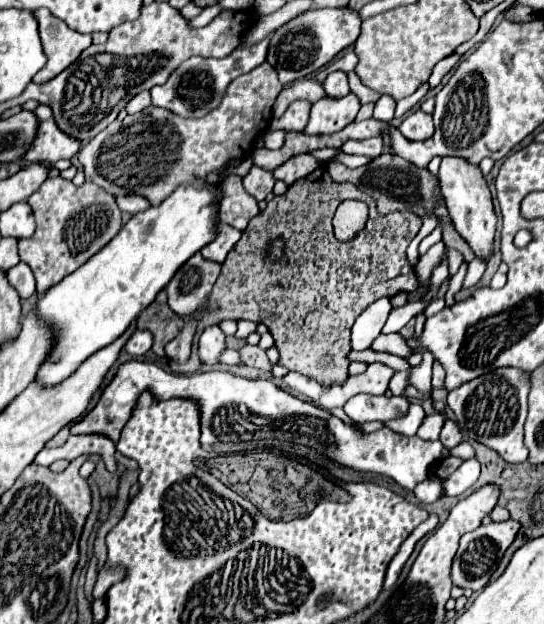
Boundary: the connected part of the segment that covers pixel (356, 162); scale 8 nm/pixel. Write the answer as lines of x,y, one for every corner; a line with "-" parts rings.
336,150
336,156
332,160
334,162
342,162
348,168
358,168
358,166
370,162
370,158
366,158
366,156
350,156
350,154
344,154
342,150

